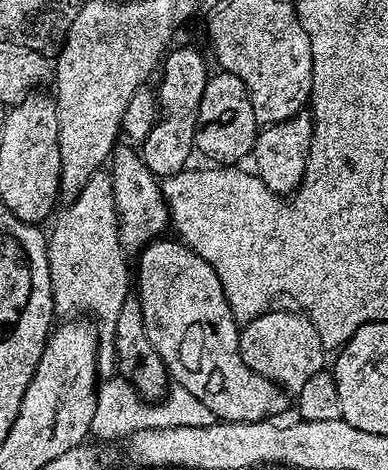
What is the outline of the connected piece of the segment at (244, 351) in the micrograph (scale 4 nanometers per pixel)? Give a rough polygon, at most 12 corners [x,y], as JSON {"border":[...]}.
{"border":[[296,310],[240,328],[242,362],[298,394],[325,371],[318,330]]}

